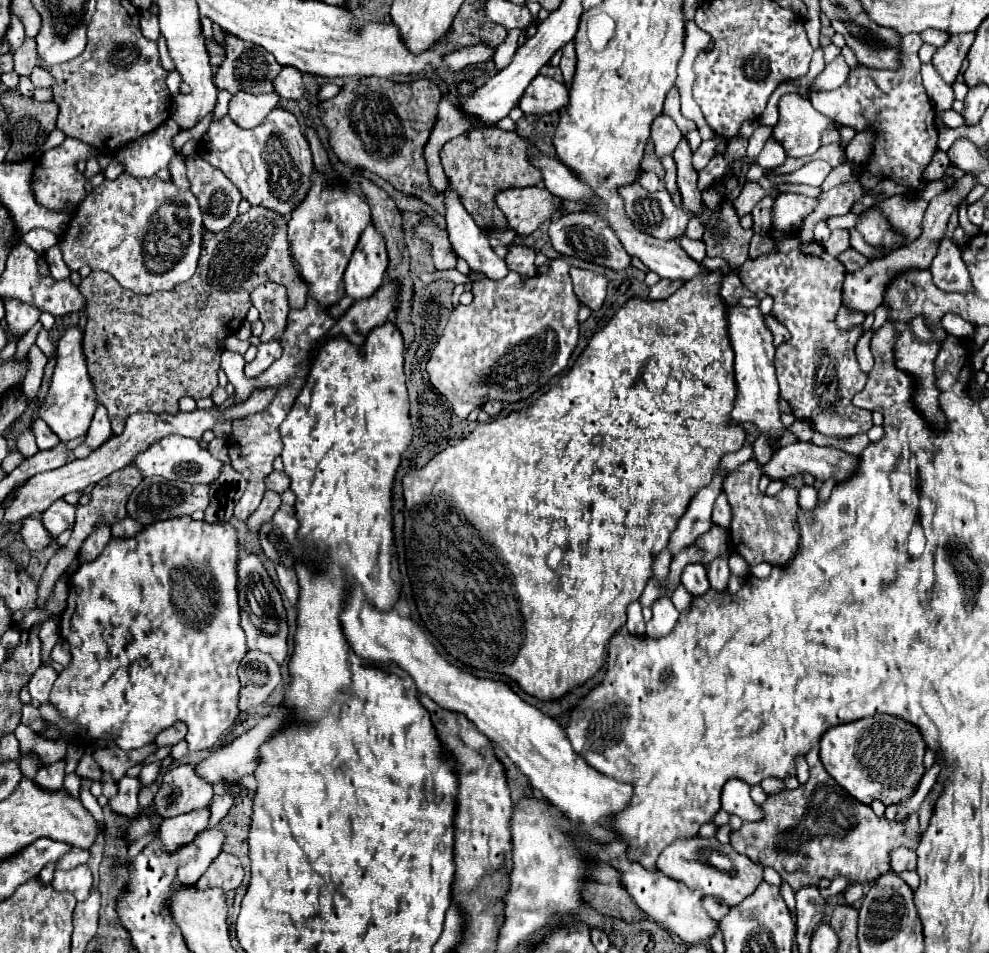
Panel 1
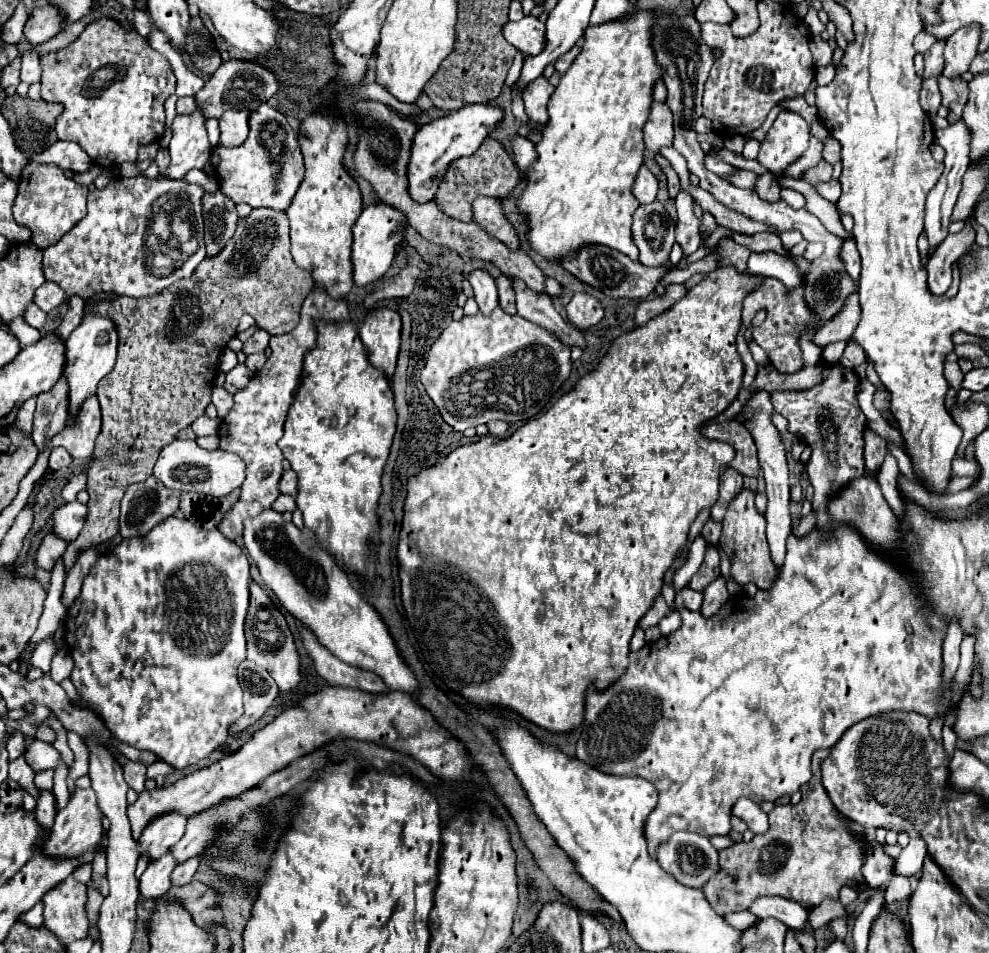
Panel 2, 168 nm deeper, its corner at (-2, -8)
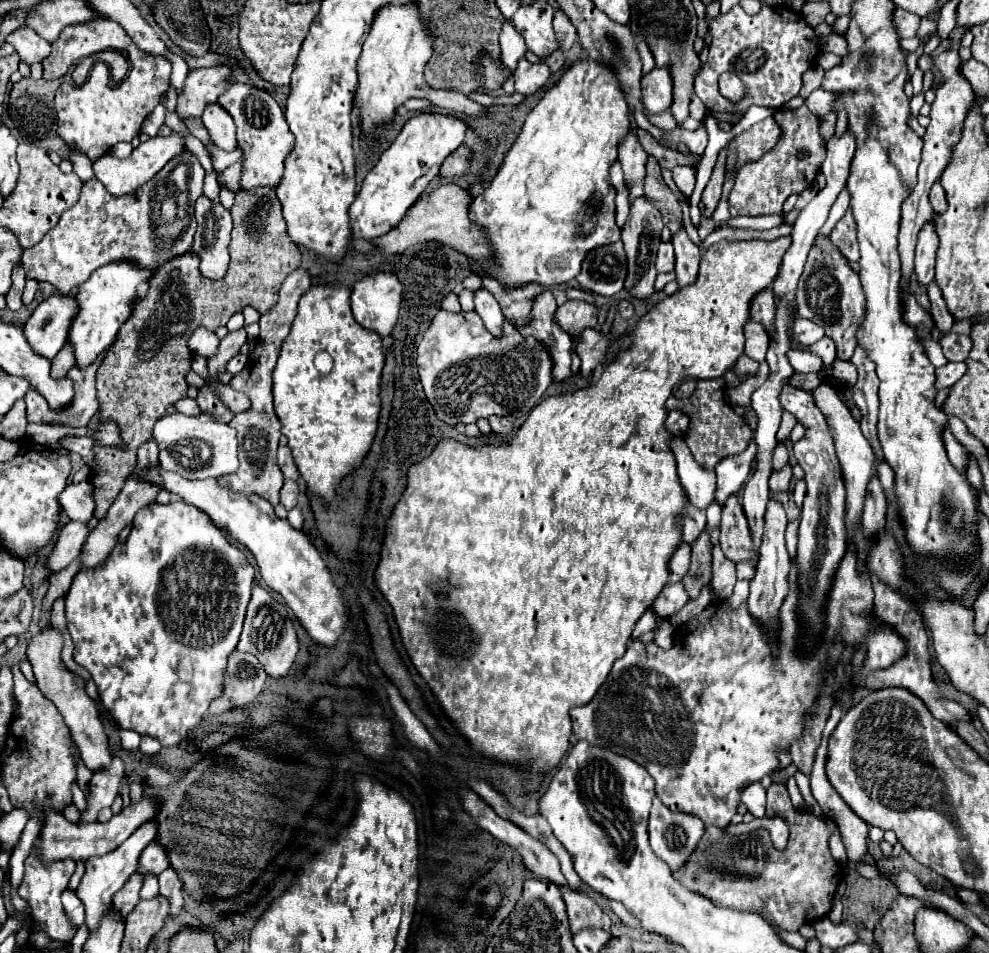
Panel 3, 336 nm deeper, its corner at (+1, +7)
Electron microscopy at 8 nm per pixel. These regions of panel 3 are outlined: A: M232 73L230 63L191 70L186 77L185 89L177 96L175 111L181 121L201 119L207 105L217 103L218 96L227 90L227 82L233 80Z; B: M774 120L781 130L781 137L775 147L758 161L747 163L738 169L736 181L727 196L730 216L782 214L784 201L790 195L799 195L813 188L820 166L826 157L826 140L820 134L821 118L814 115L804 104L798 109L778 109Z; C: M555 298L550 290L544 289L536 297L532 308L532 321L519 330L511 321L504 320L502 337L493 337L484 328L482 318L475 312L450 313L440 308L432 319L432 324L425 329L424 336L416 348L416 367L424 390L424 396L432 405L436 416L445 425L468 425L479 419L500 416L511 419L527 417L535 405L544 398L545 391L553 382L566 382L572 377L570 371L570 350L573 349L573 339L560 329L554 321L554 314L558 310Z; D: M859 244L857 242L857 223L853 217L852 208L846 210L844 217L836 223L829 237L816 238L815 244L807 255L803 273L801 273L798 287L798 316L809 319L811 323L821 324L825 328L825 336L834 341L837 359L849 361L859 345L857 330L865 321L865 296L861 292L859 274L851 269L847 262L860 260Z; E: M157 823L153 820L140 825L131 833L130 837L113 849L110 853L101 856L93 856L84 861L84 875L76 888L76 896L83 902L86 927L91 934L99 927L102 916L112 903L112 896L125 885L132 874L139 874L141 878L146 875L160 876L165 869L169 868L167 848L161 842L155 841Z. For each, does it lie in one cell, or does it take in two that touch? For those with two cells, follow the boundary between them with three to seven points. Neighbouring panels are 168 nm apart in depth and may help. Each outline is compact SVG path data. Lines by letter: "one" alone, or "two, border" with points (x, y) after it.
A: one
B: one
C: two, border (519, 329), (523, 335), (531, 335), (546, 348), (551, 359), (551, 379), (553, 381)
D: two, border (829, 237), (831, 243), (847, 261)
E: two, border (154, 840), (139, 854), (138, 863), (135, 868), (136, 872)

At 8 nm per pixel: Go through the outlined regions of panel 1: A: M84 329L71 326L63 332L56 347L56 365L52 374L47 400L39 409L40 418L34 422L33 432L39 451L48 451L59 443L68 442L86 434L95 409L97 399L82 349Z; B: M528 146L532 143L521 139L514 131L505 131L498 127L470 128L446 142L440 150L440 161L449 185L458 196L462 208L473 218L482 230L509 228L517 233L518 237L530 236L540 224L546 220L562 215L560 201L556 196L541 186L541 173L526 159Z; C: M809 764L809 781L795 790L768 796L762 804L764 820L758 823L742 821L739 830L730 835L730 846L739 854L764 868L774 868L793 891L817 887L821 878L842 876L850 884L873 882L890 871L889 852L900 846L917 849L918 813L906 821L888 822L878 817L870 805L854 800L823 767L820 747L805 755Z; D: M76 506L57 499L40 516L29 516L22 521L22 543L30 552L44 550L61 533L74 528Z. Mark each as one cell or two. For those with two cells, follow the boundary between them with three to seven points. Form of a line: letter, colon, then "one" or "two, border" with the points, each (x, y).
A: two, border (40, 416), (50, 429), (60, 442)
B: two, border (540, 186), (507, 187), (500, 189), (493, 196), (493, 201), (504, 216), (508, 227)
C: one
D: two, border (39, 516), (42, 525), (53, 538)

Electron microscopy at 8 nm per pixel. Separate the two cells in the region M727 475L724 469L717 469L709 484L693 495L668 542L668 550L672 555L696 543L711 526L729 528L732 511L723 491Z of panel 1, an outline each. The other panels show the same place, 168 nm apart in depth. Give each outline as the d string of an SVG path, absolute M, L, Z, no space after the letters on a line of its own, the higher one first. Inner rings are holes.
M717 469L709 484L693 495L668 542L668 550L672 555L696 543L701 535L705 535L714 526L712 510L718 496L724 493L723 483L727 475L724 469Z
M721 493L721 495L718 496L712 510L713 525L728 529L731 517L732 511L731 507L729 507L729 502L726 500L726 494Z

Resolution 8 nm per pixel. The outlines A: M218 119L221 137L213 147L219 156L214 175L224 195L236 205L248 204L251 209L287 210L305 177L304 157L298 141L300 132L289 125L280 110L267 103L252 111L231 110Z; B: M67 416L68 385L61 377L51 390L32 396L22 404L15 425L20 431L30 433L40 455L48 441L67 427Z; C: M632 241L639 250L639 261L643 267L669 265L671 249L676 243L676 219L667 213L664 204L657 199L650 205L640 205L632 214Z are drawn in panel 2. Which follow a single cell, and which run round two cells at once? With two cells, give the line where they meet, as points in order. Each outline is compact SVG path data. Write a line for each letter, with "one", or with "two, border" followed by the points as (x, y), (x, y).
A: two, border (251, 111), (247, 119), (247, 137), (238, 145), (233, 146), (225, 146), (220, 142)
B: two, border (37, 396), (33, 415), (30, 433)
C: one

